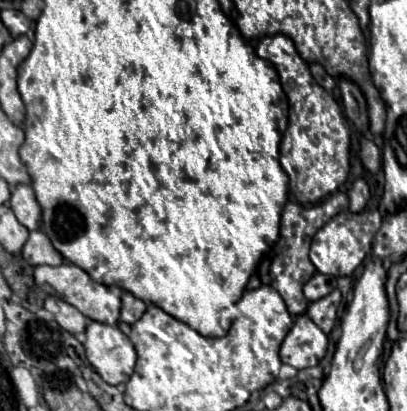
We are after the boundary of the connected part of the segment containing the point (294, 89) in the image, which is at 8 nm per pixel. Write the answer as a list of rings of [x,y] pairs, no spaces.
[[[285,35],[263,37],[255,53],[275,65],[283,91],[289,99],[289,127],[279,145],[279,163],[289,175],[289,187],[301,205],[319,203],[319,199],[337,191],[349,175],[349,127],[341,113],[342,108],[323,87],[315,83],[307,63],[299,57],[295,45]]]

